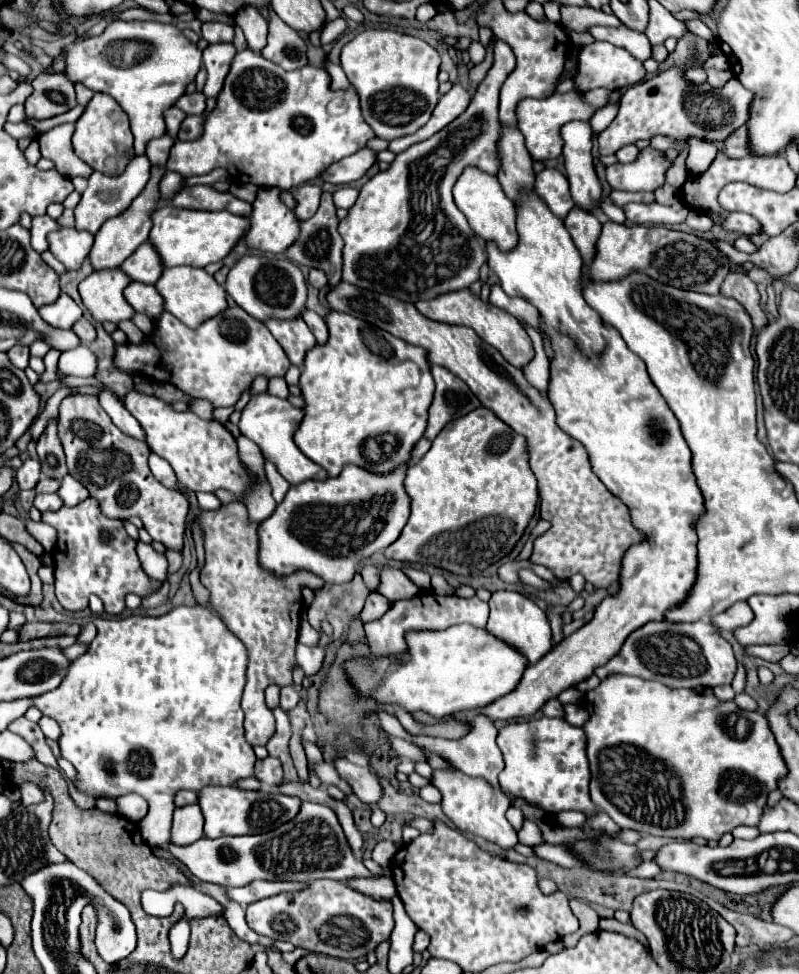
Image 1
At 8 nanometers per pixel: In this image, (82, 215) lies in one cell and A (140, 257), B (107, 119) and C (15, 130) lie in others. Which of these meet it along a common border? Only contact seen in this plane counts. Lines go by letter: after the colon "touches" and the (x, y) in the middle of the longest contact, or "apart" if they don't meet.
A: apart
B: touches (114, 175)
C: apart

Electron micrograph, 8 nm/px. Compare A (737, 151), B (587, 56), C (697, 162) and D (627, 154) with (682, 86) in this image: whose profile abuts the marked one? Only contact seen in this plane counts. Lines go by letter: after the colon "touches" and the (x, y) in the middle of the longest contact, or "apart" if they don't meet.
A: touches (733, 131)
B: touches (638, 82)
C: touches (699, 137)
D: touches (622, 147)

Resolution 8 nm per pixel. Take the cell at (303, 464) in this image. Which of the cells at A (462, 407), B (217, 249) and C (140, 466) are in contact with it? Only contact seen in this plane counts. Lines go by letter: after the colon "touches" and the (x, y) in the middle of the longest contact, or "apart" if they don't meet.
A: apart
B: apart
C: apart

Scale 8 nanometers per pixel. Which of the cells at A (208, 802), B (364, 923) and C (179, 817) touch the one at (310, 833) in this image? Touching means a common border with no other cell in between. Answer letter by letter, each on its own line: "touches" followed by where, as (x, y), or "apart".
A: touches (255, 834)
B: touches (327, 878)
C: touches (185, 845)

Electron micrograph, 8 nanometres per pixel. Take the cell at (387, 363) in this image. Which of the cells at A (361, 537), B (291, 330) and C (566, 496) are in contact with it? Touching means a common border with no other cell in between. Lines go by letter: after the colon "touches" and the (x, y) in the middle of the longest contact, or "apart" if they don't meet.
A: touches (366, 470)
B: touches (305, 354)
C: touches (384, 331)

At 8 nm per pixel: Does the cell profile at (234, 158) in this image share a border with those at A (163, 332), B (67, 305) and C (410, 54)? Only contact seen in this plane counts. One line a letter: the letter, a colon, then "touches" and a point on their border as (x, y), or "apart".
A: apart
B: apart
C: touches (361, 112)

